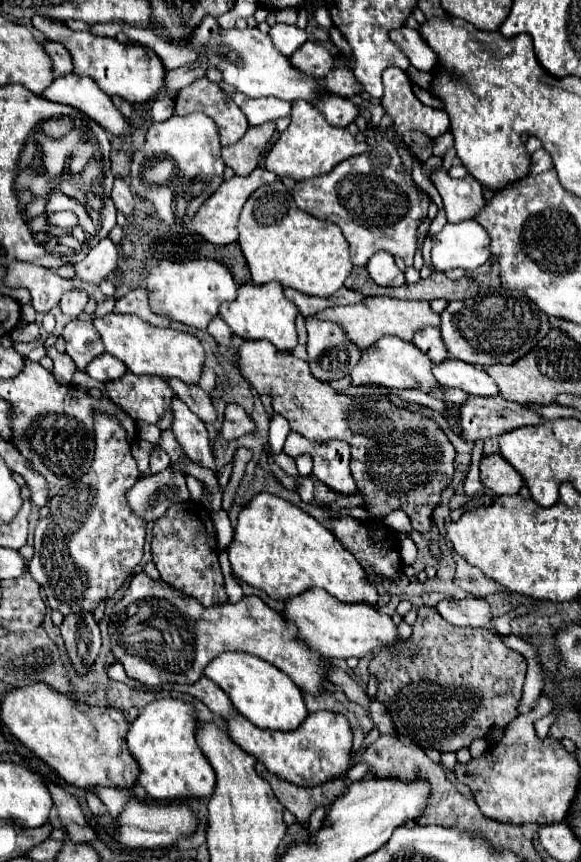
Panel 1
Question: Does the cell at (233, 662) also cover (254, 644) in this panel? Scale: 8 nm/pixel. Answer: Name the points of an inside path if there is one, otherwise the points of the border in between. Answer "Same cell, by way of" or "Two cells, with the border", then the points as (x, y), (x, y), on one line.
Two cells, with the border (204, 676), (206, 665), (216, 655), (223, 652), (249, 653), (271, 663), (280, 671), (286, 673), (303, 691)

